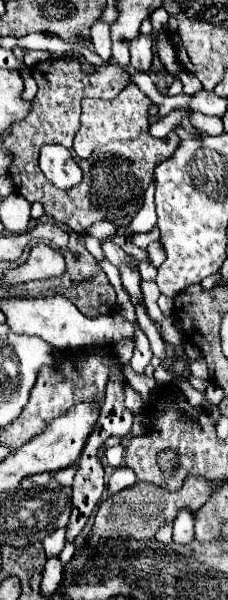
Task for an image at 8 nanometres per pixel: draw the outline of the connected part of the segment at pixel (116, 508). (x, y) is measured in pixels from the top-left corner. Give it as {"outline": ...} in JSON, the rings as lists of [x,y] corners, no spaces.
{"outline":[[[189,476],[185,478],[183,486],[175,492],[167,492],[157,484],[149,484],[149,482],[137,482],[131,488],[125,488],[113,496],[109,496],[107,500],[101,502],[97,514],[95,514],[95,524],[91,530],[91,540],[87,544],[87,548],[95,550],[99,544],[103,544],[107,538],[135,538],[135,540],[153,540],[157,530],[165,524],[171,522],[177,512],[181,510],[191,510],[197,512],[205,500],[211,494],[211,486],[207,480]]]}

